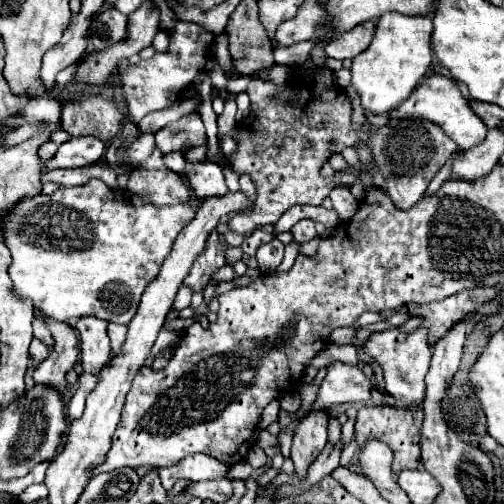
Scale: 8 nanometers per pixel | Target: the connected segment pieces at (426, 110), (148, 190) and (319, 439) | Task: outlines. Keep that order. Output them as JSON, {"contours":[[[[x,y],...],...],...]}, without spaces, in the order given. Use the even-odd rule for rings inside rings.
{"contours":[[[[430,73],[422,79],[422,83],[412,91],[412,95],[408,97],[408,101],[404,101],[398,109],[394,109],[390,113],[388,123],[392,121],[402,121],[406,117],[420,117],[426,121],[432,121],[436,125],[442,127],[442,131],[454,139],[454,143],[460,149],[470,149],[474,145],[478,145],[484,137],[488,127],[480,121],[478,115],[474,115],[474,111],[468,105],[468,99],[464,97],[464,93],[460,91],[460,87],[456,85],[456,81],[452,81],[450,77],[442,75],[442,73]]],[[[154,149],[154,153],[142,165],[130,171],[126,189],[142,199],[152,201],[156,207],[190,203],[192,195],[190,191],[184,191],[182,175],[170,171],[164,165],[164,157],[166,153]]],[[[328,409],[310,411],[304,419],[298,421],[290,447],[290,457],[294,461],[296,473],[304,473],[304,469],[308,469],[308,465],[324,449],[328,421],[330,421]]]]}

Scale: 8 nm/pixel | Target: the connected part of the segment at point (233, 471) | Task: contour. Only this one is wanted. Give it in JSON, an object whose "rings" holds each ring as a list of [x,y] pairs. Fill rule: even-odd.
{"rings":[[[241,461],[233,465],[228,472],[227,478],[232,479],[246,479],[253,474],[254,468],[247,462]]]}

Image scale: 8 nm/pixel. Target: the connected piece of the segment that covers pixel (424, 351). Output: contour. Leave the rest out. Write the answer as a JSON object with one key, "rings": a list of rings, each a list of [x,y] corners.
{"rings":[[[402,327],[374,331],[362,345],[362,349],[380,363],[384,371],[384,389],[398,401],[398,405],[408,407],[424,401],[424,377],[432,359],[432,347],[428,345],[428,329],[416,327],[412,333],[402,331]]]}

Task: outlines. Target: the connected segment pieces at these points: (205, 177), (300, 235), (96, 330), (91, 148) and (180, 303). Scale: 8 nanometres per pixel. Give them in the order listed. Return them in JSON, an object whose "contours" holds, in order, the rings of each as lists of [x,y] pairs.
{"contours":[[[[186,173],[186,177],[198,199],[226,193],[226,181],[222,173]]],[[[302,219],[298,221],[292,229],[290,229],[294,241],[298,243],[306,243],[306,241],[312,241],[316,237],[316,229],[314,229],[314,221],[312,219]]],[[[80,317],[74,325],[80,335],[80,363],[88,373],[98,373],[110,357],[106,325],[108,323],[98,317]]],[[[70,137],[66,143],[62,143],[54,157],[46,163],[46,169],[72,169],[72,167],[84,167],[92,165],[102,159],[106,151],[106,143],[96,137]]],[[[183,284],[180,287],[180,289],[175,297],[172,308],[177,309],[177,310],[182,310],[182,309],[190,306],[191,300],[192,300],[192,294],[193,294],[193,291],[189,287],[186,287]]]]}

